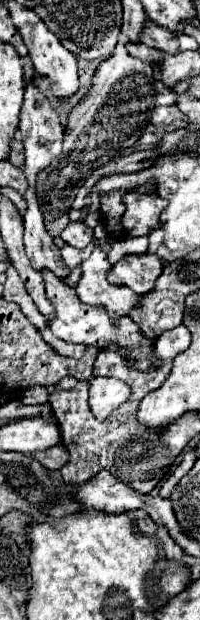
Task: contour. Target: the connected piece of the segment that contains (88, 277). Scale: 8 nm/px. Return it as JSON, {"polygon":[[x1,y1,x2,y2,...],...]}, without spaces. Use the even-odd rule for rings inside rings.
{"polygon":[[96,247,92,255,82,261,82,279,76,287,76,293,82,303,88,305,100,305,108,311,112,319,120,319,124,315,130,315,134,307,140,303,140,295,134,295,128,287,116,287,108,283,106,275,110,271,107,254]]}

